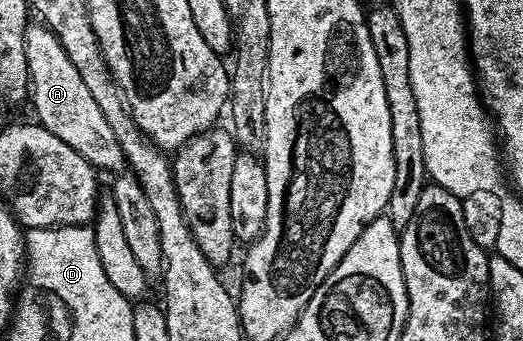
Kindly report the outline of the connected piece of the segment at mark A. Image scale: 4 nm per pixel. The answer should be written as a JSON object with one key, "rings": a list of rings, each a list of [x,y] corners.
{"rings":[[[41,23],[28,24],[26,31],[26,64],[29,65],[31,89],[29,99],[31,106],[35,109],[36,120],[43,127],[53,133],[55,137],[64,141],[65,145],[70,145],[77,153],[81,154],[93,168],[97,171],[105,169],[110,173],[121,173],[126,170],[126,159],[124,151],[121,149],[117,135],[106,121],[104,113],[98,108],[97,101],[93,98],[93,93],[86,88],[85,81],[81,78],[81,73],[74,68],[72,61],[65,54],[65,49],[48,28]]]}

